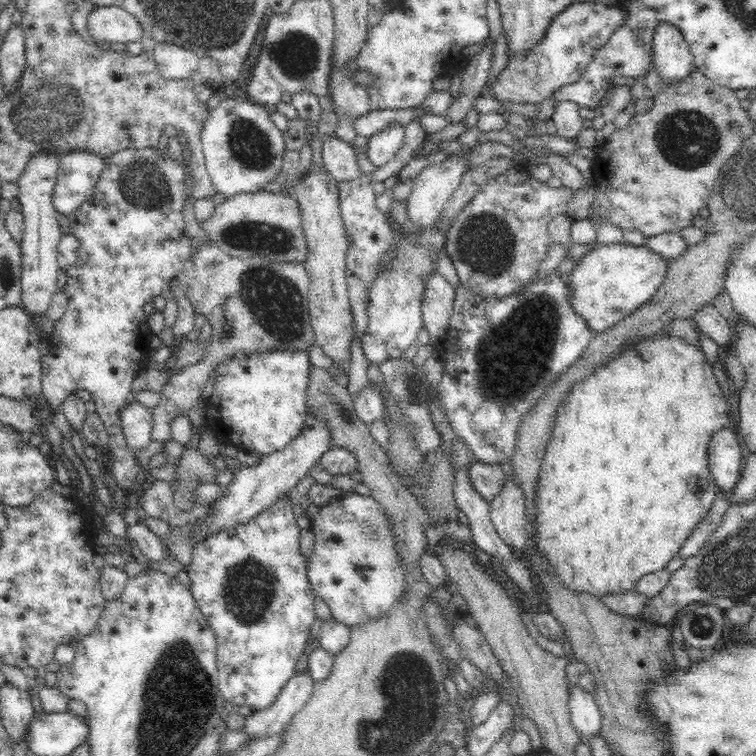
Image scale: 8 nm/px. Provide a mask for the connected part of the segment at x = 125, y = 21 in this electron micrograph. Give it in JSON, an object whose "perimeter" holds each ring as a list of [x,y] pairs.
{"perimeter":[[[94,6],[87,16],[88,32],[96,42],[128,43],[140,41],[142,27],[136,17],[119,6]]]}

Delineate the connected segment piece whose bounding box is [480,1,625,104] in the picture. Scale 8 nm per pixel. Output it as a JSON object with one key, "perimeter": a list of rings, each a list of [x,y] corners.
{"perimeter":[[[599,1],[572,3],[558,12],[548,24],[544,36],[518,56],[508,58],[505,68],[491,80],[488,78],[480,96],[498,102],[539,104],[563,86],[574,84],[586,70],[597,48],[608,42],[610,35],[625,21],[624,9],[609,8]]]}

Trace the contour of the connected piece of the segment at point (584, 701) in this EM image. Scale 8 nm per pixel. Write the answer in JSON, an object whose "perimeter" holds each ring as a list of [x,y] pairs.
{"perimeter":[[[570,685],[568,708],[572,724],[583,740],[600,733],[602,713],[592,692]]]}

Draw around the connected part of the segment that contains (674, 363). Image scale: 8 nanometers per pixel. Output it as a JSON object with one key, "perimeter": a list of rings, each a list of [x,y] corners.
{"perimeter":[[[664,330],[661,334],[647,336],[646,339],[632,342],[621,349],[613,360],[596,367],[593,374],[586,376],[569,390],[560,409],[556,412],[554,428],[548,441],[544,462],[537,486],[535,516],[535,546],[545,554],[553,574],[562,584],[574,592],[590,593],[598,598],[605,595],[621,594],[632,589],[632,584],[646,574],[662,570],[678,554],[696,525],[710,510],[717,493],[717,484],[709,471],[708,448],[712,435],[723,428],[730,427],[732,420],[731,405],[722,392],[718,380],[714,378],[712,365],[708,364],[701,347],[670,335]]]}

